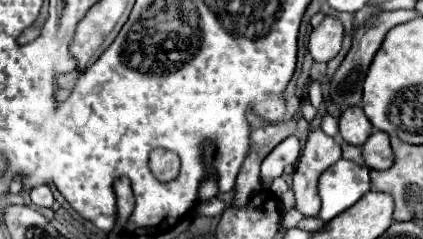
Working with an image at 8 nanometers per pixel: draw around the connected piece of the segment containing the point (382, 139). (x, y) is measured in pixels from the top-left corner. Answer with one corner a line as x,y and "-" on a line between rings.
374,131
362,145
362,157
370,169
388,169
394,159
390,137
384,131

